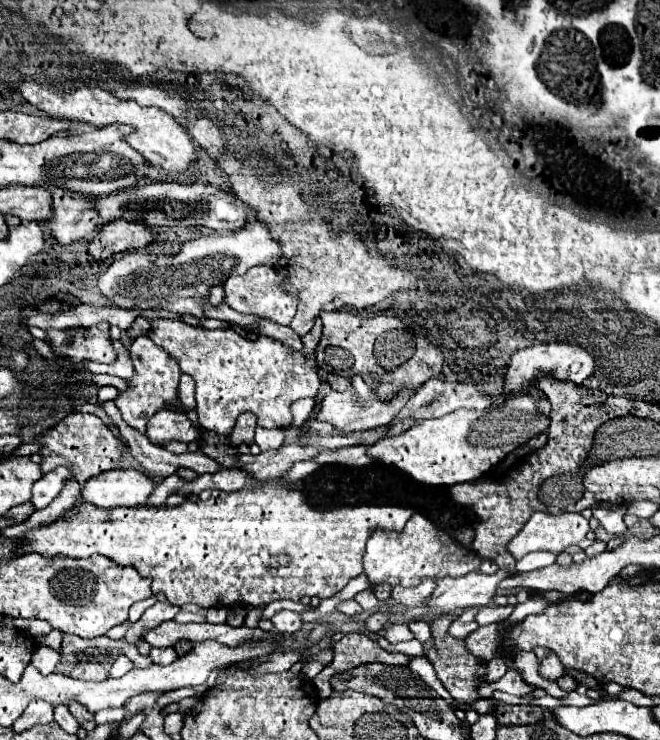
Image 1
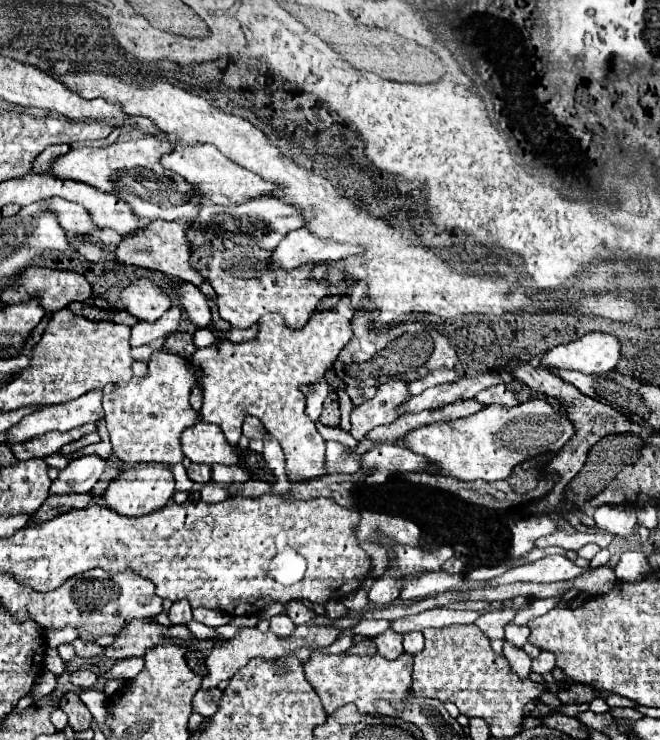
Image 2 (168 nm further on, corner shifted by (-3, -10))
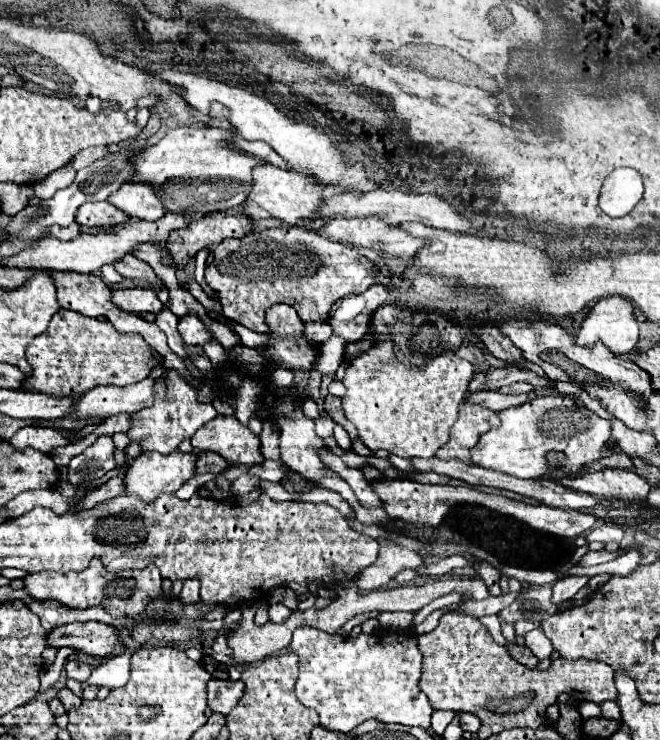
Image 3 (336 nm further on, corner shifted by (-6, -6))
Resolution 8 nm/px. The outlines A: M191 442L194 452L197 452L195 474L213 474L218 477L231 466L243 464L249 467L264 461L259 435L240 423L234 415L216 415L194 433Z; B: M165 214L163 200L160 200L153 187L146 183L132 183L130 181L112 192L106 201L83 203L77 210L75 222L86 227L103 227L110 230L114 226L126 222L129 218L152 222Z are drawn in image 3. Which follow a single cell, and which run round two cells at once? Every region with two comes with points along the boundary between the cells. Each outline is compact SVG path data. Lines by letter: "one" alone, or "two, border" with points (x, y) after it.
A: two, border (197, 452), (212, 450), (231, 465)
B: two, border (106, 201), (121, 210), (128, 218)

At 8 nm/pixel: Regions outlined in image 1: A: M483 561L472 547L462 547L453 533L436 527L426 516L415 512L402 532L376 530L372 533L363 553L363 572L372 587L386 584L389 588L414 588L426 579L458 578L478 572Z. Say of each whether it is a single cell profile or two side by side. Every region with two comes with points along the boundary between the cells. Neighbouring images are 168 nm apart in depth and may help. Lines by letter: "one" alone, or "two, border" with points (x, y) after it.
A: one

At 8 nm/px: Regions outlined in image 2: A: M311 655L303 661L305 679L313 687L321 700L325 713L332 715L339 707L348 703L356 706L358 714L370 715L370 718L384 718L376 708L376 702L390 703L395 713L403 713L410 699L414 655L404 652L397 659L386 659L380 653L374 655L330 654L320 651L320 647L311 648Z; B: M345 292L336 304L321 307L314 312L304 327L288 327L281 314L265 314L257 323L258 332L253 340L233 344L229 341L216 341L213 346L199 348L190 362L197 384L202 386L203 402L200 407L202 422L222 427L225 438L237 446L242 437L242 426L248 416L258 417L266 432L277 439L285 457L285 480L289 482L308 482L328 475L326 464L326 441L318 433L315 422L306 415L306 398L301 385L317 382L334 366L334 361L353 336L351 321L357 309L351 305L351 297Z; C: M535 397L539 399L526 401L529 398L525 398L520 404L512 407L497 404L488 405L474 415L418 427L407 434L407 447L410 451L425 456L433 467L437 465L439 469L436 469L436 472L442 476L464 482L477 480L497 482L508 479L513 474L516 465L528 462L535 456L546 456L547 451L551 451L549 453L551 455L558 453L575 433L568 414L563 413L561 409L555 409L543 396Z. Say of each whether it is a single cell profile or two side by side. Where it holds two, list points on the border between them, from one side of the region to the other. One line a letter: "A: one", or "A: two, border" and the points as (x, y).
A: one
B: one
C: one

